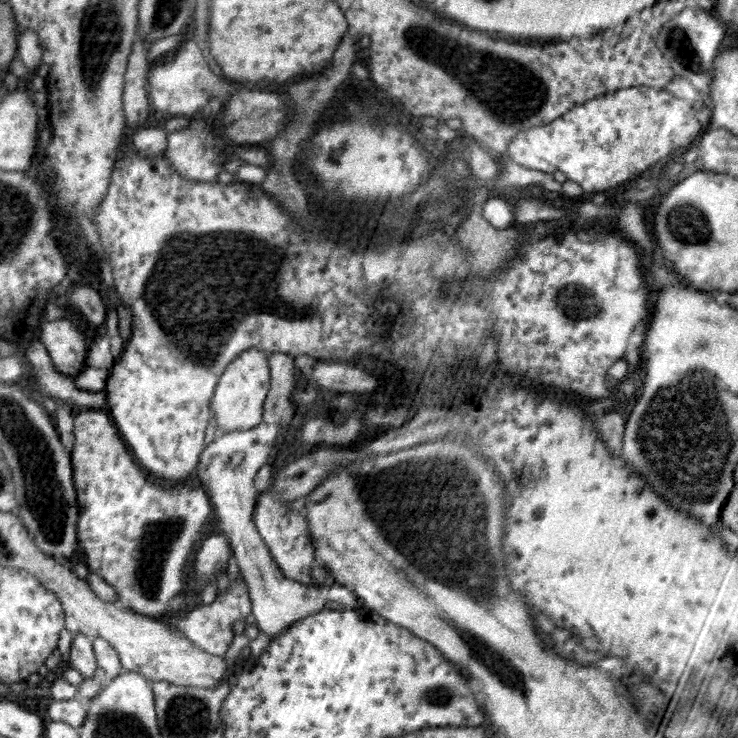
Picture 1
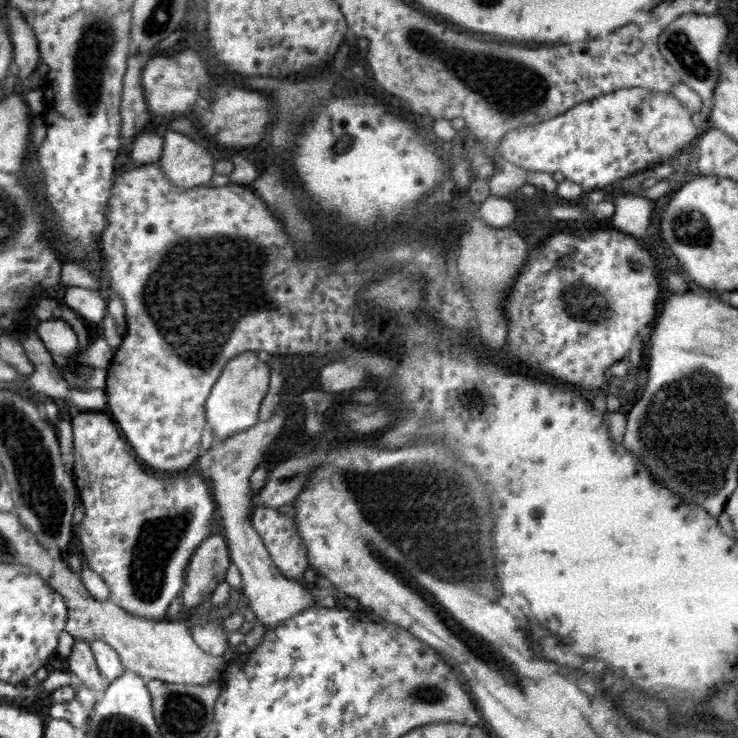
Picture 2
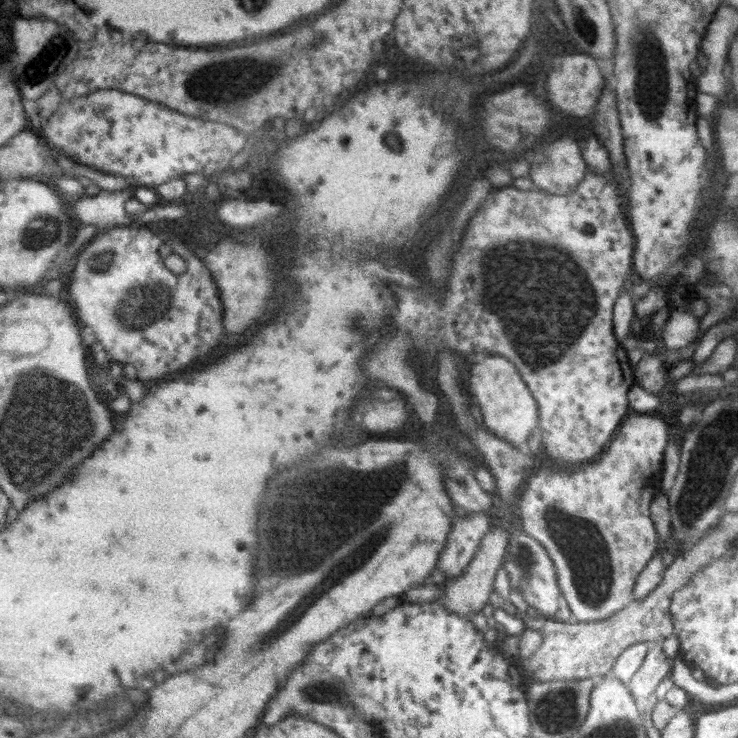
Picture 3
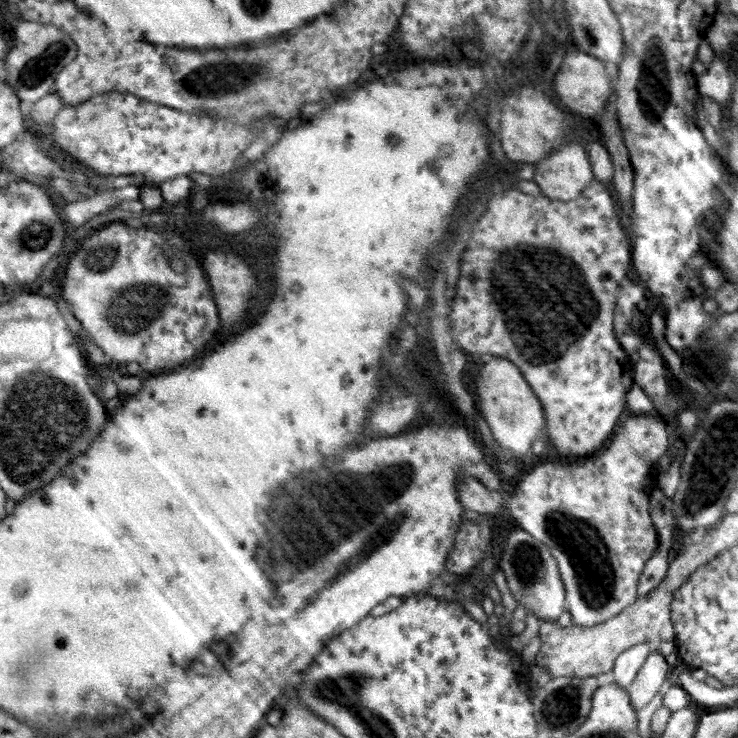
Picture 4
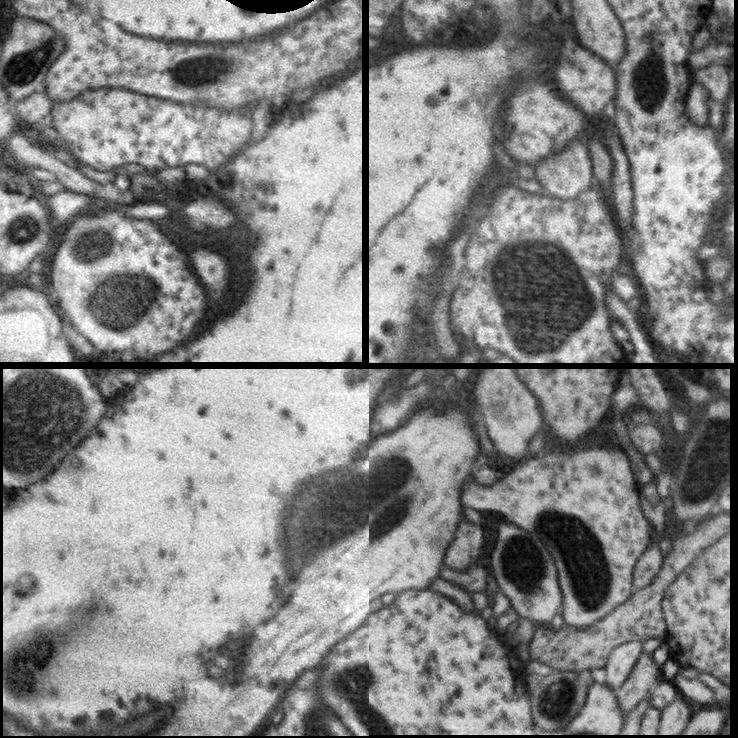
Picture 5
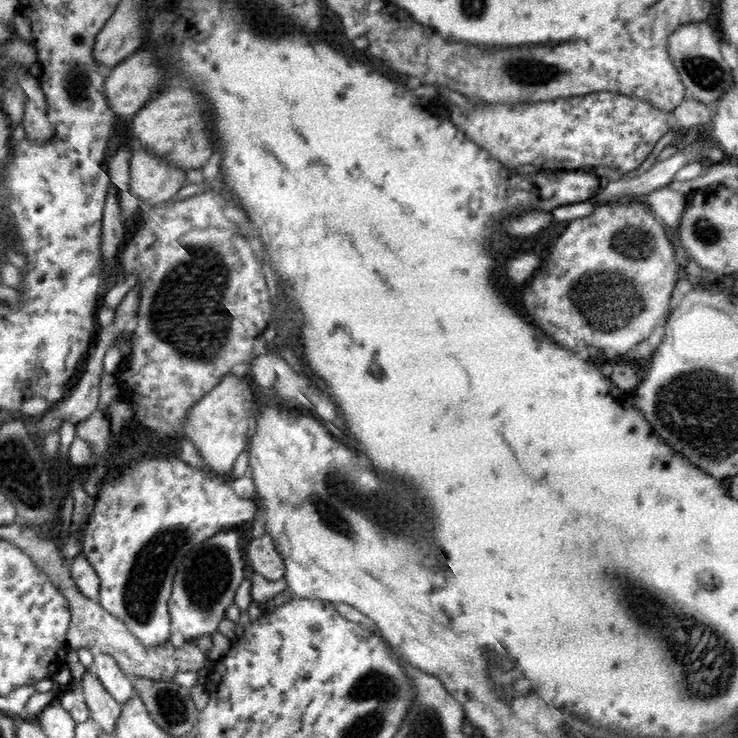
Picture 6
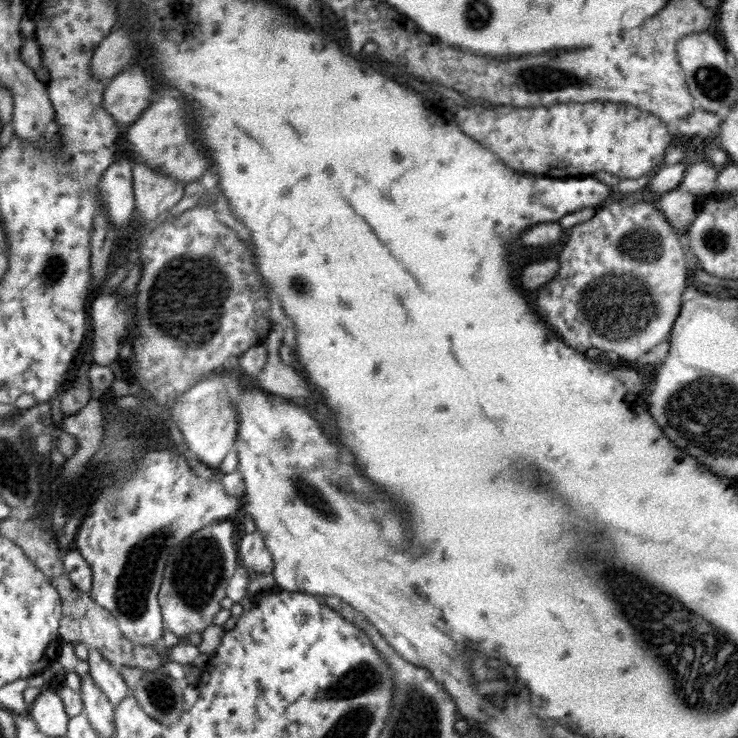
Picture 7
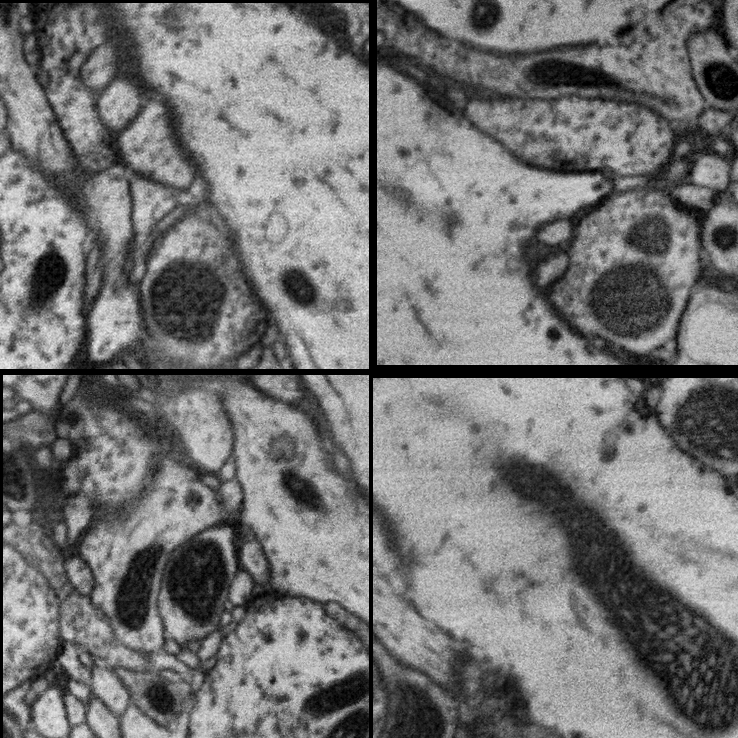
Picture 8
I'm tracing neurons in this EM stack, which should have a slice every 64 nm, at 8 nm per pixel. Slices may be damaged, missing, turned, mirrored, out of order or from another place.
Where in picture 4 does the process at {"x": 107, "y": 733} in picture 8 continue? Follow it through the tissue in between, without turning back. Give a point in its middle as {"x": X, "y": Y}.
{"x": 654, "y": 670}

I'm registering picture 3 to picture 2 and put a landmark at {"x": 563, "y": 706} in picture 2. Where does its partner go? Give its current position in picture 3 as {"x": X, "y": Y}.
{"x": 174, "y": 706}

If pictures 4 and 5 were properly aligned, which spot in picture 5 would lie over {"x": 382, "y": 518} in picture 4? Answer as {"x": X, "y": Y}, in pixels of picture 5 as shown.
{"x": 373, "y": 514}

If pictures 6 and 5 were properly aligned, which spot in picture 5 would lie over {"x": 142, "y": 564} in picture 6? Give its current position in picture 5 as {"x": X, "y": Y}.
{"x": 592, "y": 553}

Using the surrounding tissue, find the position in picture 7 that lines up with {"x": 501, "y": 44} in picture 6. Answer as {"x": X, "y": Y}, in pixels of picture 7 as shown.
{"x": 507, "y": 51}

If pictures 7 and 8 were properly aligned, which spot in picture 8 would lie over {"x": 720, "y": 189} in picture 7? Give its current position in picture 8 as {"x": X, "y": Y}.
{"x": 727, "y": 184}

